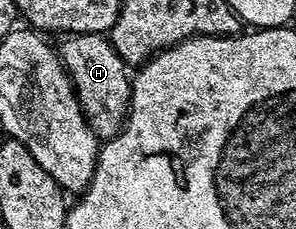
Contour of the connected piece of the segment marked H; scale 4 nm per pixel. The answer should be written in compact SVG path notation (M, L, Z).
M67 34L61 39L57 54L70 74L83 116L92 132L100 140L115 138L126 124L130 112L130 88L132 74L111 44L109 37L100 34Z

